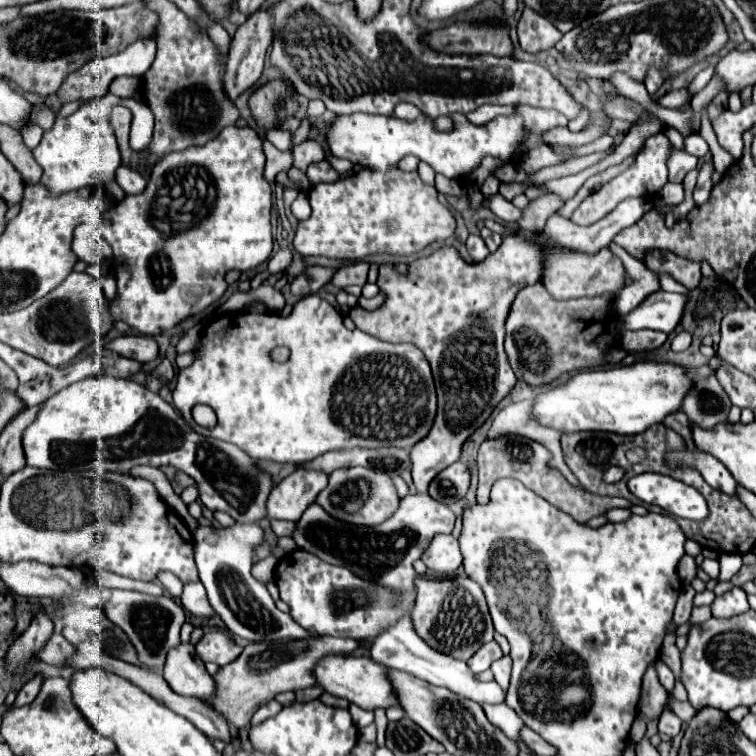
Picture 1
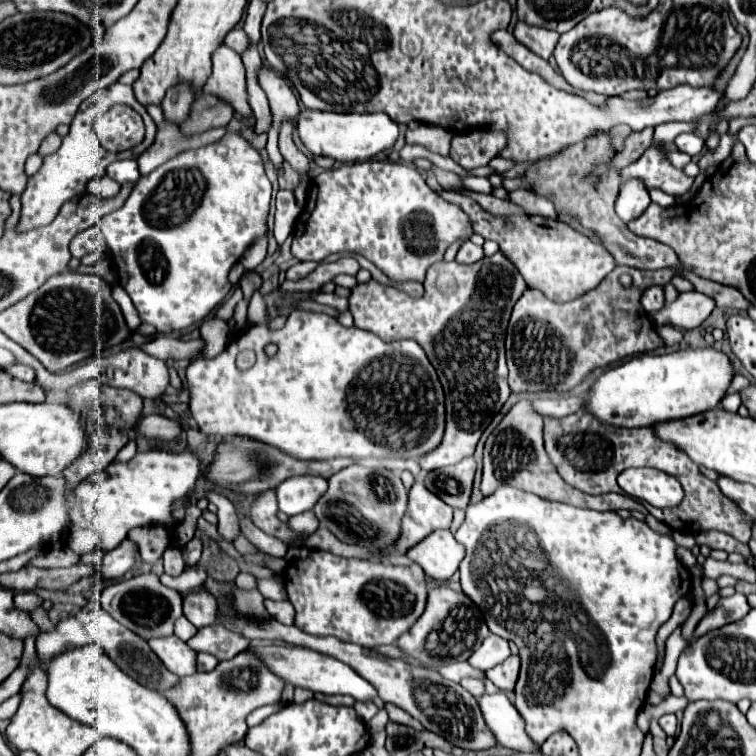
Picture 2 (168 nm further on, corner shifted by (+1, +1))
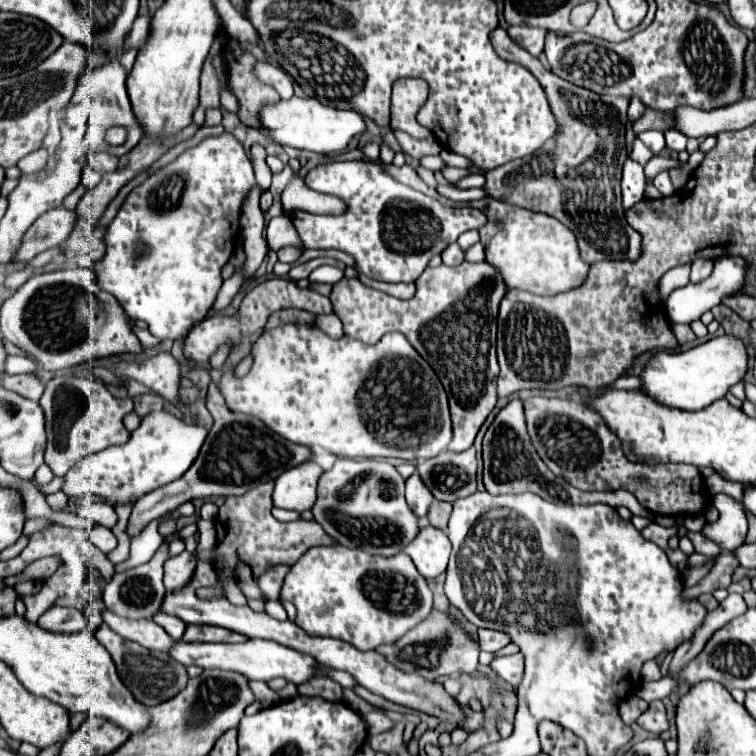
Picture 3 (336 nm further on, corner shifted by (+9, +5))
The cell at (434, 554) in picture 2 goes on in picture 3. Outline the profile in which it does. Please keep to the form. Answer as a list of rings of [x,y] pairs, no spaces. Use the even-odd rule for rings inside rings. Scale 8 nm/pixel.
[[[423,526],[419,536],[403,552],[411,556],[415,568],[423,578],[437,578],[447,568],[451,542],[443,530]]]

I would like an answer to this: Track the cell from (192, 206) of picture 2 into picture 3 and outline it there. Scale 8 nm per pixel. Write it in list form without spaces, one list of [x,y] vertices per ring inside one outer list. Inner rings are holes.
[[[223,132],[219,136],[205,138],[197,146],[185,150],[155,176],[133,188],[121,204],[115,220],[109,224],[105,234],[107,254],[95,264],[99,286],[117,298],[129,318],[147,322],[153,336],[161,340],[183,342],[189,330],[207,316],[217,298],[223,282],[221,268],[233,254],[235,240],[239,236],[241,202],[247,196],[247,190],[251,190],[253,186],[253,166],[235,136]]]

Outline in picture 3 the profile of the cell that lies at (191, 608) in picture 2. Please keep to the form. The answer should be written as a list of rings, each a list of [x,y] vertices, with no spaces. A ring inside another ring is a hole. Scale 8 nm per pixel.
[[[181,552],[179,556],[169,558],[165,562],[165,588],[177,590],[179,586],[185,586],[193,576],[195,566],[197,566],[197,558],[195,554],[189,552]]]

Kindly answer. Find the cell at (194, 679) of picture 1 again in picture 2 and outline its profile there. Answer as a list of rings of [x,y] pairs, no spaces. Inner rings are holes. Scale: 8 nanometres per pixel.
[[[177,636],[151,640],[149,646],[159,656],[159,660],[167,666],[167,670],[171,670],[175,676],[183,678],[197,672],[197,652],[191,650]]]

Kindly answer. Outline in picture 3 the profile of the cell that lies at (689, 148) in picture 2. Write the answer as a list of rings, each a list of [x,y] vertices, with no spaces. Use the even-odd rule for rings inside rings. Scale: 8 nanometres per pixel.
[[[667,130],[667,132],[665,132],[665,140],[667,140],[667,148],[673,150],[673,152],[685,150],[687,138],[685,138],[681,132],[677,132],[677,130]]]

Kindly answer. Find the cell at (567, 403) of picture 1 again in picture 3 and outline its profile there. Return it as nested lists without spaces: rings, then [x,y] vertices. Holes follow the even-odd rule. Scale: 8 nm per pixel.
[[[717,336],[705,344],[699,344],[687,352],[667,354],[659,352],[649,362],[643,378],[643,390],[655,400],[681,408],[681,410],[703,410],[719,398],[725,398],[729,388],[743,380],[747,374],[747,346],[737,336]]]

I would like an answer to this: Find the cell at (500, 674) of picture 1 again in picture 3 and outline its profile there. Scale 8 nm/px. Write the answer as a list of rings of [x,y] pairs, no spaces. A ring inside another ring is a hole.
[[[521,652],[513,656],[501,656],[491,662],[491,670],[503,680],[507,680],[511,686],[519,686],[519,682],[523,680],[523,668],[525,664]]]

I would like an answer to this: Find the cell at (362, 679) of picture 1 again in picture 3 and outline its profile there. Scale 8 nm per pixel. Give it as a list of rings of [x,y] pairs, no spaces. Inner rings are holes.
[[[251,638],[243,644],[211,644],[211,642],[183,642],[177,640],[175,646],[171,646],[169,656],[181,662],[183,666],[199,666],[205,670],[231,670],[243,674],[247,680],[263,680],[269,682],[273,678],[285,678],[293,684],[303,684],[315,676],[315,660],[307,654],[295,652],[287,646],[281,646],[271,640],[257,640]]]

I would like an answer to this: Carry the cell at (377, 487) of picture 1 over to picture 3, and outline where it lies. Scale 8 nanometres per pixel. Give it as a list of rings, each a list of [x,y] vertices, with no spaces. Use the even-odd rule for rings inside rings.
[[[337,460],[329,472],[323,472],[317,486],[317,502],[311,508],[323,530],[347,548],[361,548],[375,556],[395,556],[419,534],[419,518],[405,502],[405,480],[395,466],[383,460]]]

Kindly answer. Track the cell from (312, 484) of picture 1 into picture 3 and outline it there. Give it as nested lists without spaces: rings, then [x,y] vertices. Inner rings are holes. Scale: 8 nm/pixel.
[[[303,462],[287,472],[283,472],[275,482],[273,504],[285,510],[311,510],[315,504],[317,480],[323,474],[323,468],[315,462]]]

